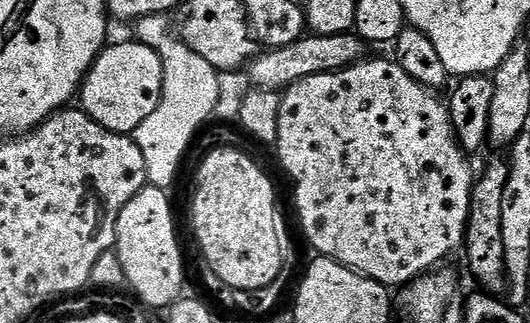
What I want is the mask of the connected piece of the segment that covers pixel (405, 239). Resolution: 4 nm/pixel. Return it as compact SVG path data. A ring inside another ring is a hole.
M391 58L372 59L355 63L341 71L322 73L314 77L306 77L283 92L278 113L278 137L274 150L280 154L280 163L288 170L290 178L296 182L296 211L300 214L300 227L308 238L310 246L316 250L317 256L333 259L346 265L359 275L370 277L389 289L400 289L413 283L420 275L439 268L443 259L448 259L456 250L464 247L464 234L468 228L468 214L472 200L472 184L474 171L469 156L460 148L456 139L454 125L450 121L447 102L439 99L437 92L424 87L406 69L402 69Z

